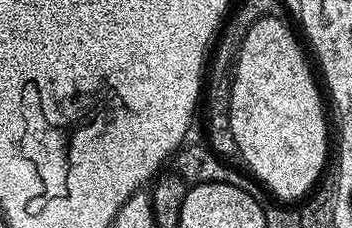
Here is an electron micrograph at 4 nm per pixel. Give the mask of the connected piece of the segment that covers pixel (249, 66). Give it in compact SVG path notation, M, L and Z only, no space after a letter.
M278 17L258 19L242 39L242 46L238 49L238 58L234 65L234 84L230 90L230 124L232 137L238 146L237 154L242 155L243 161L247 163L245 166L249 174L257 179L265 190L267 187L278 198L275 200L302 201L315 190L328 163L326 115L322 112L324 95L320 87L318 92L318 87L314 84L314 75L310 72L311 60L303 44L300 39L298 44L297 37L281 23L282 21Z

